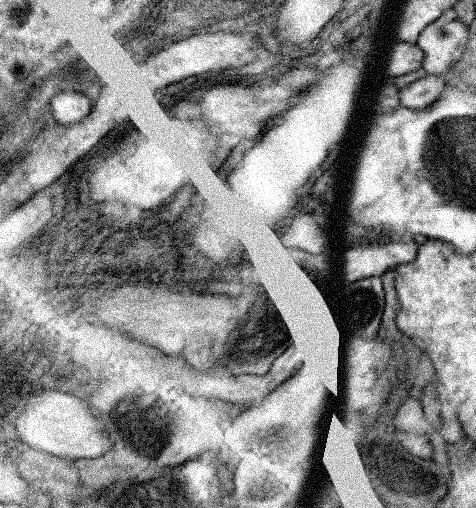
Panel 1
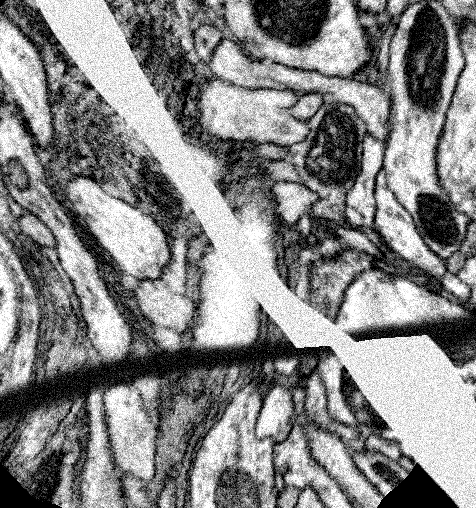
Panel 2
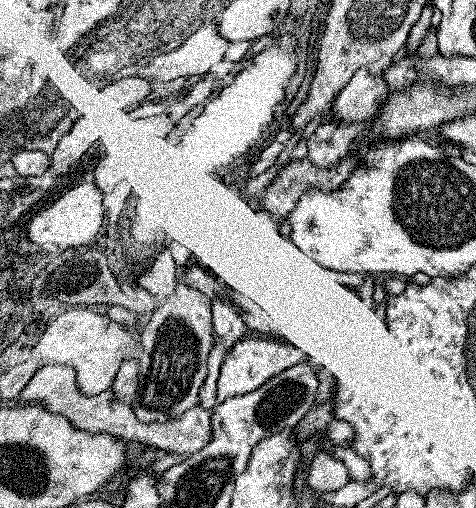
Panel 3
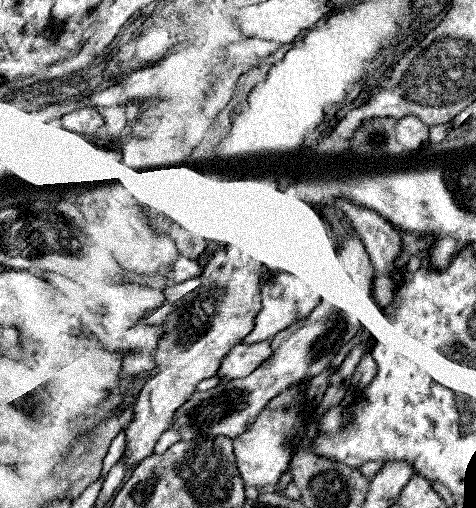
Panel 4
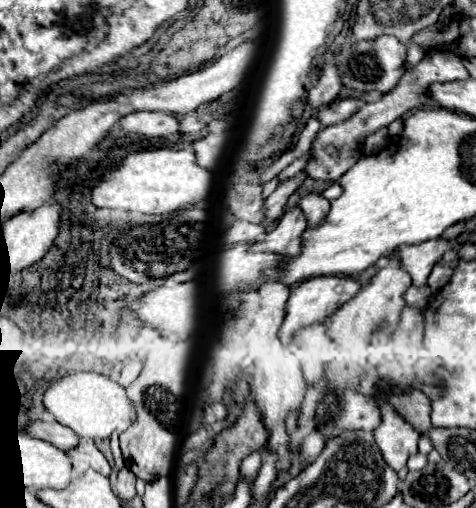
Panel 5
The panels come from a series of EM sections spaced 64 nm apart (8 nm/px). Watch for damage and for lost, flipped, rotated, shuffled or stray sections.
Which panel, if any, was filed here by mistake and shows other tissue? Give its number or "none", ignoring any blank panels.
none

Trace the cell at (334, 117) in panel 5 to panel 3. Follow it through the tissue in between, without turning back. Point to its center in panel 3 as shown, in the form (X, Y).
(325, 148)

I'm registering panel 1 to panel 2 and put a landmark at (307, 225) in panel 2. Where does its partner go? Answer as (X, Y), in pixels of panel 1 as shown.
(320, 219)

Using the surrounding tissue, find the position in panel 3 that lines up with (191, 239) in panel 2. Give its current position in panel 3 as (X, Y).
(112, 244)

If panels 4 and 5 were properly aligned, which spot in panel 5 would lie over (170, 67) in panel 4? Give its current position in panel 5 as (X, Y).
(229, 65)

